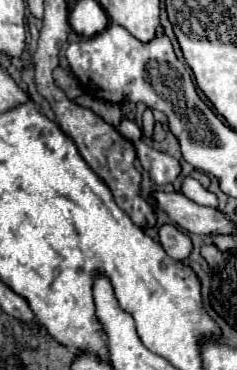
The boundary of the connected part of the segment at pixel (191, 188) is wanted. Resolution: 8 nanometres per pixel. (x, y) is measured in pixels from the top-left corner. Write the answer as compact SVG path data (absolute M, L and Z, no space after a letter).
M186 177L186 179L184 179L184 183L182 183L182 193L184 193L188 199L192 199L194 203L198 203L198 205L218 207L218 197L216 197L212 191L204 189L204 187L202 187L196 179L192 179L192 177Z

